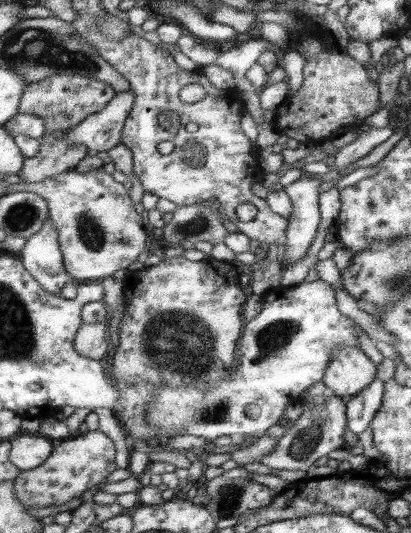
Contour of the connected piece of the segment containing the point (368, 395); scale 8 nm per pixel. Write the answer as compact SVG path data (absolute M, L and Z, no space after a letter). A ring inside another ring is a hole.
M374 379L368 388L346 400L349 430L358 435L369 428L374 415L383 406L384 393L385 383Z

